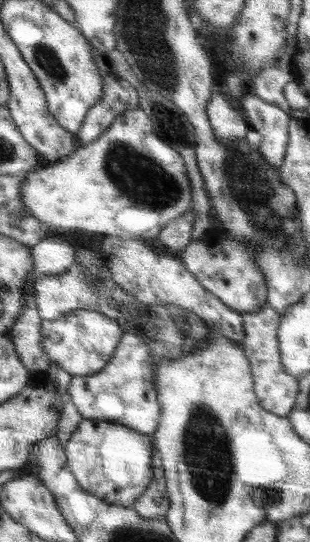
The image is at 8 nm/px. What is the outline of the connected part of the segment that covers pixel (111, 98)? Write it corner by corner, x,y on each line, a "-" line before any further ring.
100,52
93,57
100,67
103,79
102,97
90,107
83,119
80,130
75,133
78,146
88,145
108,129
107,127
123,111
138,107
138,92
118,75
108,60
108,53

